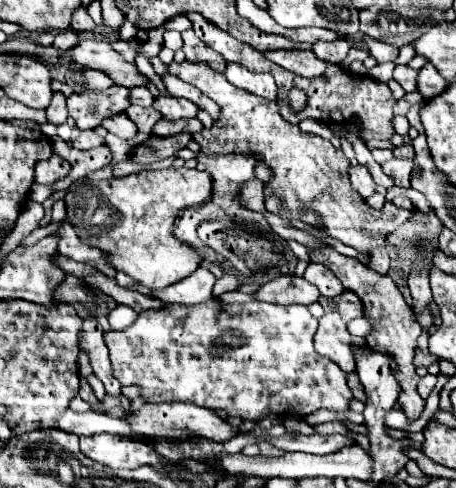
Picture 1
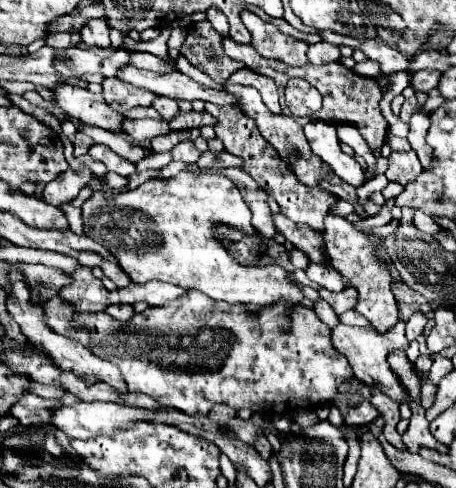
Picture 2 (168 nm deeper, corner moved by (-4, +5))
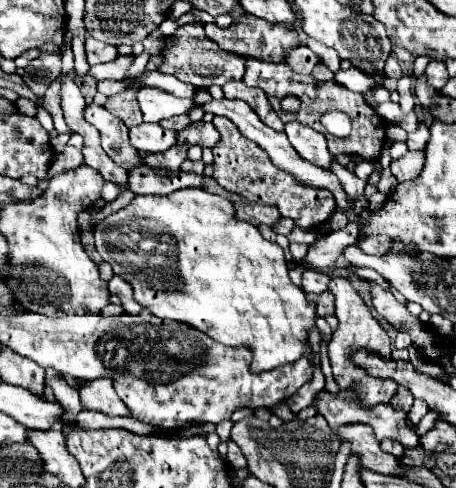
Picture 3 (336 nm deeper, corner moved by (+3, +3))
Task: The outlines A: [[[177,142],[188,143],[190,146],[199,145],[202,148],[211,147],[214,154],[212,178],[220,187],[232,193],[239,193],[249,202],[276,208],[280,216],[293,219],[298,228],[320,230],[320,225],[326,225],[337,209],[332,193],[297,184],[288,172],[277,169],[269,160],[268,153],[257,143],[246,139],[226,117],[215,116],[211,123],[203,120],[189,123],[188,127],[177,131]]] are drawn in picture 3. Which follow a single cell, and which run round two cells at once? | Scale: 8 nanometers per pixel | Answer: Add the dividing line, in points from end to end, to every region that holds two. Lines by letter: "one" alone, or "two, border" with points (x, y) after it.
A: two, border (211, 123), (218, 131), (218, 139), (212, 148)

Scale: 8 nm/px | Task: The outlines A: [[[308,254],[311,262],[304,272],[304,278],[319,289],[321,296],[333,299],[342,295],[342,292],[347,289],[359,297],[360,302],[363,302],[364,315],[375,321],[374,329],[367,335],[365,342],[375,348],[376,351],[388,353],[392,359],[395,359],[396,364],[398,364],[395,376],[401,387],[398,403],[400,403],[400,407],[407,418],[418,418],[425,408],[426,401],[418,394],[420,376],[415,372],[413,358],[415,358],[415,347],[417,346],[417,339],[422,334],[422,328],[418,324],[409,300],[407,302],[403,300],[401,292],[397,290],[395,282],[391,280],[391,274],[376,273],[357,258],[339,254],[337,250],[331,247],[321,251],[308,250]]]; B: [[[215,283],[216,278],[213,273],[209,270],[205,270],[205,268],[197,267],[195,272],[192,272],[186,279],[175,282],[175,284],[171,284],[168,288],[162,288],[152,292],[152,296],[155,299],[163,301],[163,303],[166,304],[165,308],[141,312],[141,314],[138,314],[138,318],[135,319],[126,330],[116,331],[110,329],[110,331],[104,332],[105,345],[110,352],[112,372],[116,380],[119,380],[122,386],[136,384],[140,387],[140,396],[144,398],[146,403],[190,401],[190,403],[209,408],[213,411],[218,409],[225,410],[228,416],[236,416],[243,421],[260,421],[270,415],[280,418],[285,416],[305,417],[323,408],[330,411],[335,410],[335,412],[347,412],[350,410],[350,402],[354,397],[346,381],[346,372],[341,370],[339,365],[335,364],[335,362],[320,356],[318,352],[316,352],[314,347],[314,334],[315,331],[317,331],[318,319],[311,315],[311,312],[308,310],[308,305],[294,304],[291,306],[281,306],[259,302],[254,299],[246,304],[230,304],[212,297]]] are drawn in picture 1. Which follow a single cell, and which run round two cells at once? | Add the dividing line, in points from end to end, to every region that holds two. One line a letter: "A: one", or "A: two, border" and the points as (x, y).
A: two, border (311, 261), (325, 263), (346, 288)
B: two, border (213, 299), (188, 305), (181, 303), (166, 305)

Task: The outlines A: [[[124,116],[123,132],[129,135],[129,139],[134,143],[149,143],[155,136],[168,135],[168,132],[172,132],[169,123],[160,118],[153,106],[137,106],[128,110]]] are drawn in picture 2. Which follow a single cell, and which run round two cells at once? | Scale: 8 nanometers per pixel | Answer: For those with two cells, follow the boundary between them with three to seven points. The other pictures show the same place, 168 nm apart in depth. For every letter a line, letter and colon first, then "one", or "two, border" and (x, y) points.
A: two, border (125, 118), (139, 119), (149, 117), (160, 119)

